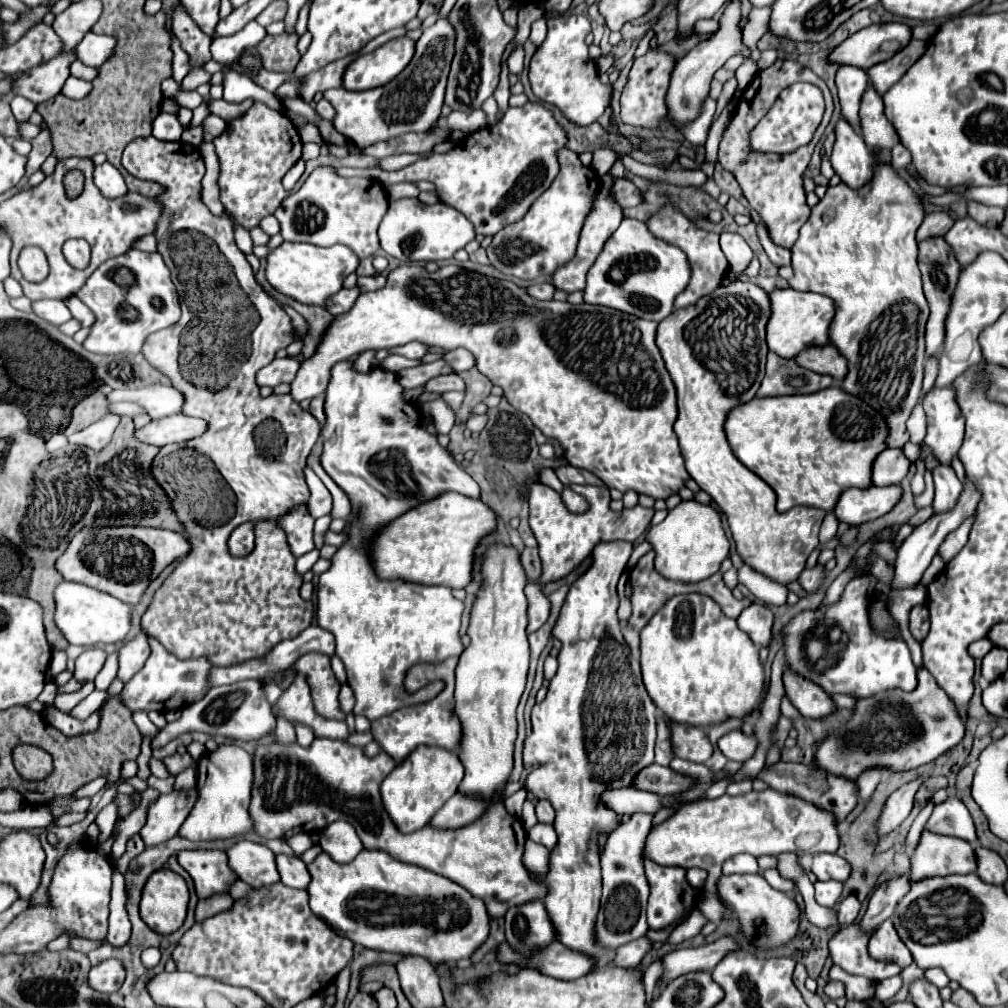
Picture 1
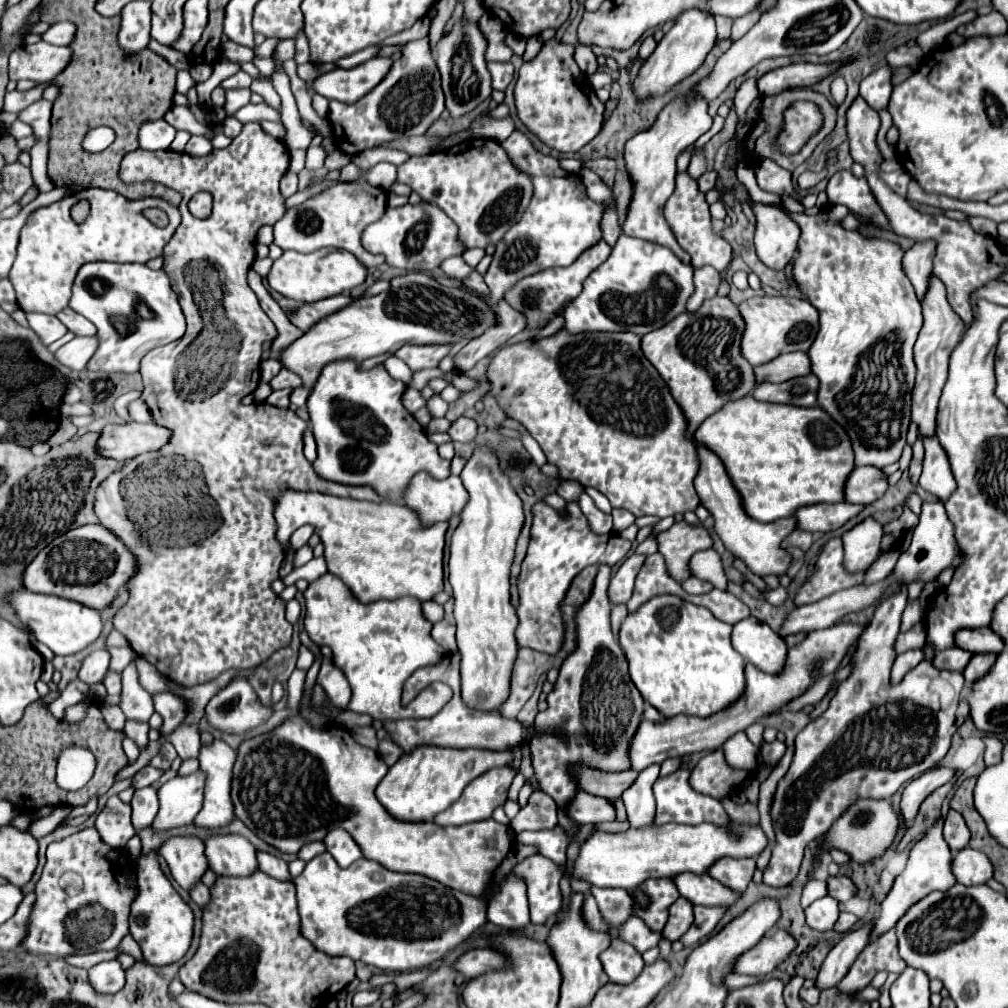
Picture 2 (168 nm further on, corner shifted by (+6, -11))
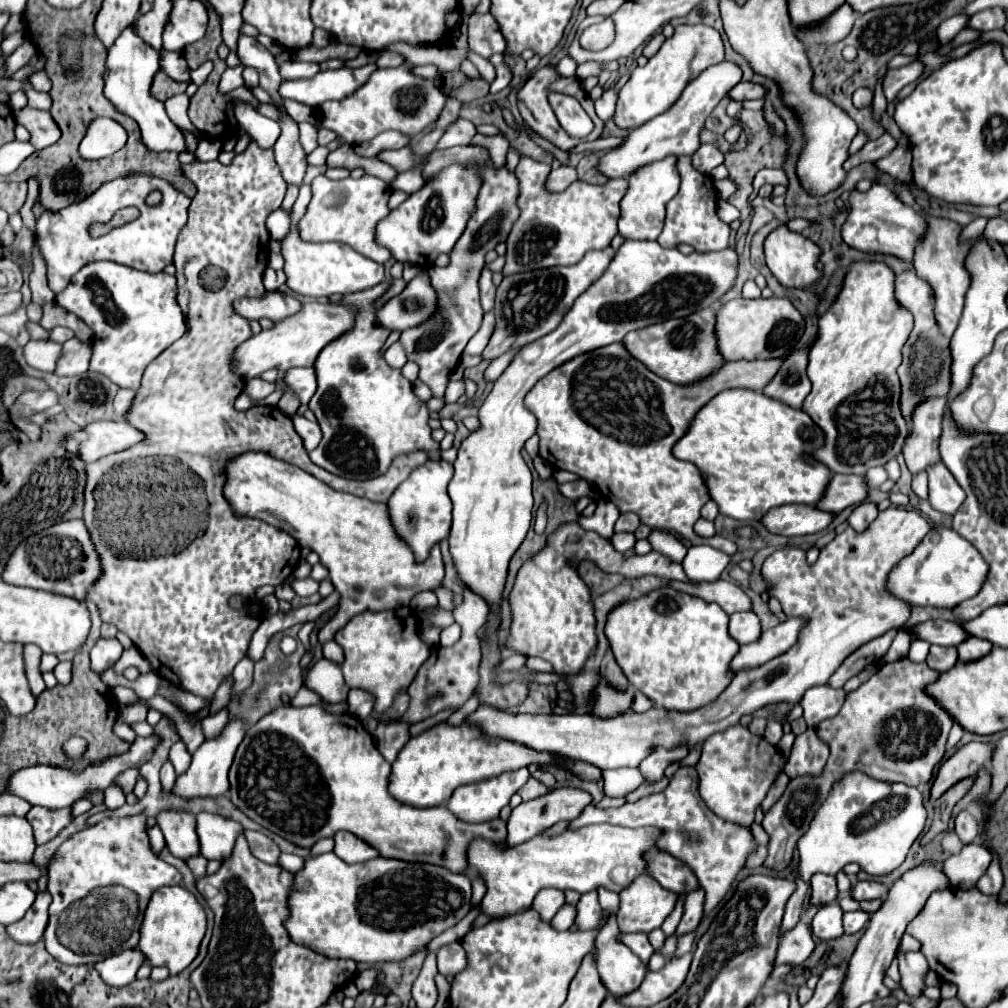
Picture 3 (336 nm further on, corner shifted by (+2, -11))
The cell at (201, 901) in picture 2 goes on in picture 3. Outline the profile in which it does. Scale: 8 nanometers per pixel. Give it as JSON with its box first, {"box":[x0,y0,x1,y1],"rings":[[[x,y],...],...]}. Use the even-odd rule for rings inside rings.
{"box":[186,854,208,880],"rings":[[[202,854],[190,856],[190,858],[186,860],[186,864],[188,864],[188,866],[190,866],[190,870],[194,872],[196,880],[200,880],[200,878],[204,878],[204,876],[206,876],[206,862],[208,862],[208,860],[204,860],[204,856],[202,856]]]}

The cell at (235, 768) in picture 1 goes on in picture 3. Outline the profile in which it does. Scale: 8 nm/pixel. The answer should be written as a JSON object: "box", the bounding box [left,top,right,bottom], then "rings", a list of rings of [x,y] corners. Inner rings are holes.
{"box":[202,708,228,738],"rings":[[[222,708],[220,712],[216,714],[210,714],[202,720],[202,728],[204,728],[204,736],[206,738],[212,738],[212,736],[218,736],[222,732],[222,728],[226,726],[228,722],[228,708]]]}

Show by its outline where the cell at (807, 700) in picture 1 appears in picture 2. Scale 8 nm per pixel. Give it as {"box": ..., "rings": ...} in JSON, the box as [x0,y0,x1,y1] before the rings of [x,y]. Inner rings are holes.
{"box":[732,616,788,676],"rings":[[[754,616],[740,620],[732,630],[734,650],[758,670],[778,676],[786,666],[788,648],[772,628]]]}

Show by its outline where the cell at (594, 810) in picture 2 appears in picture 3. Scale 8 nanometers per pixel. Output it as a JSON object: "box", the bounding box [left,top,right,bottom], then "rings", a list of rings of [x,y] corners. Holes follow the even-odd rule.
{"box":[508,788,592,846],"rings":[[[556,788],[556,790],[550,790],[544,796],[538,796],[534,800],[522,802],[520,806],[516,806],[512,810],[512,814],[508,818],[508,844],[510,846],[522,844],[522,842],[530,840],[534,834],[554,826],[560,820],[576,820],[580,816],[580,812],[590,804],[590,800],[592,800],[590,794],[584,792],[584,790],[578,790],[578,788]]]}

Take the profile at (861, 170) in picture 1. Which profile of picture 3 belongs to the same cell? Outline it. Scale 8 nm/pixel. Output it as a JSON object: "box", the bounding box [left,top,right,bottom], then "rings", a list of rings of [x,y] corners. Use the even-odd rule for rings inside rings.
{"box":[842,184,928,262],"rings":[[[874,184],[868,192],[854,190],[850,194],[850,204],[852,210],[842,224],[842,240],[850,248],[872,254],[888,254],[912,262],[916,244],[928,232],[928,222],[912,206],[904,204],[886,184]]]}

